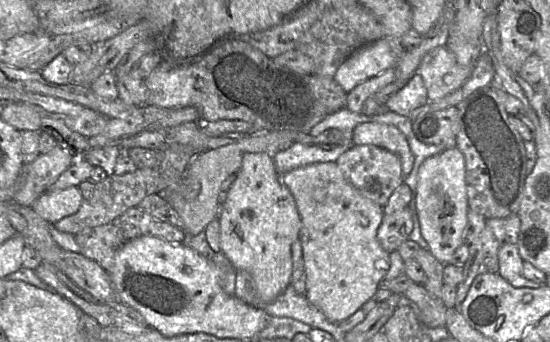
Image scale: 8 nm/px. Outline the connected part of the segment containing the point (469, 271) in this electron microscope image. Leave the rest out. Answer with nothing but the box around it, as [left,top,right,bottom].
[457,218,507,306]

